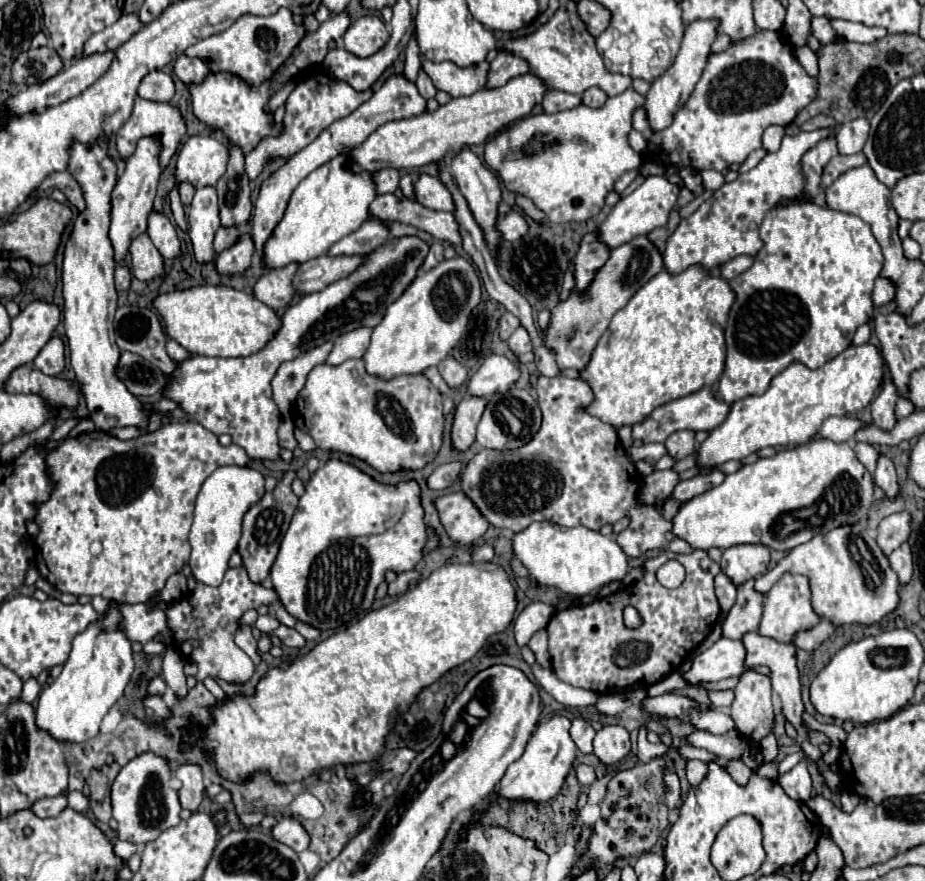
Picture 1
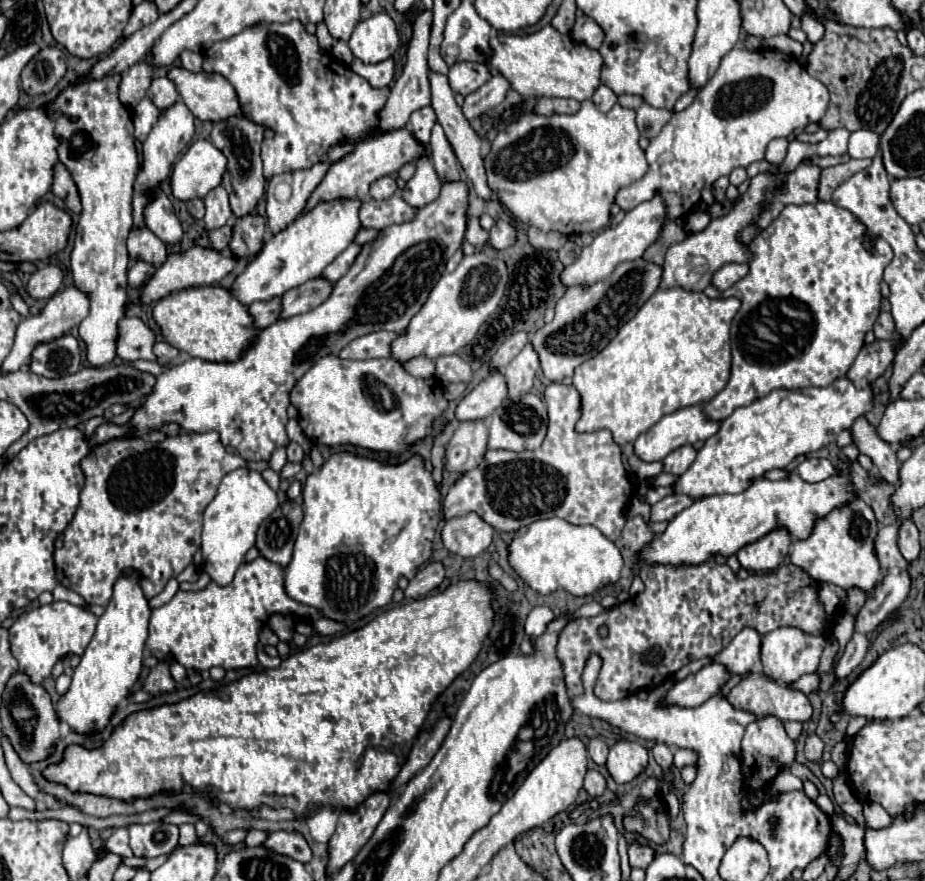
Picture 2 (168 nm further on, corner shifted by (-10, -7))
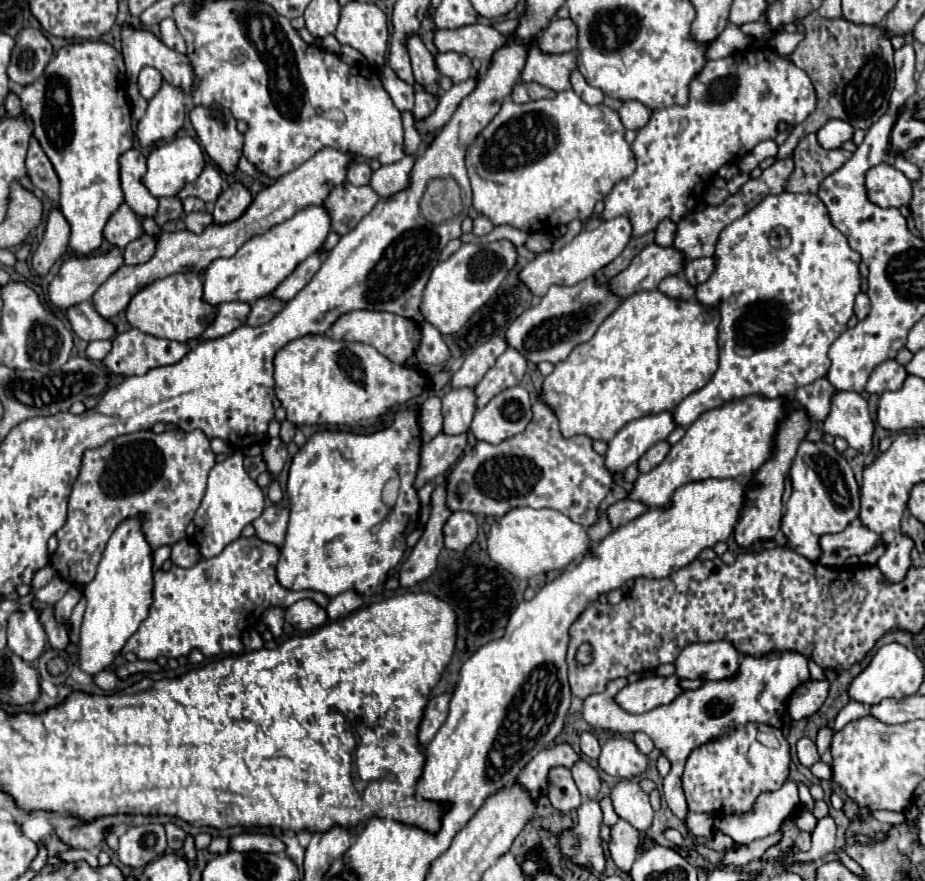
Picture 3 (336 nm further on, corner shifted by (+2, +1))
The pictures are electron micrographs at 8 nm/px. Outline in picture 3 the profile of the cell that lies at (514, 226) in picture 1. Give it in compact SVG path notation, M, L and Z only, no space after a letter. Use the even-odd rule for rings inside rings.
M478 215L476 219L474 219L474 235L478 235L478 237L482 237L482 235L488 235L490 231L494 229L494 223L488 219L488 217L484 217L484 215Z

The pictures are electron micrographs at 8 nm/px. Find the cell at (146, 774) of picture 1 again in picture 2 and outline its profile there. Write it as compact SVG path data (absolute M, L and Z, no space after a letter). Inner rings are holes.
M154 821L150 825L130 825L130 849L136 857L170 855L178 845L178 827Z

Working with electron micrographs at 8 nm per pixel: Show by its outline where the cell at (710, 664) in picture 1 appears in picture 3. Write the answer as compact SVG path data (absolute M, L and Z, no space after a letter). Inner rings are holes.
M676 673L670 677L654 675L626 685L616 695L616 703L628 713L646 713L658 705L674 701L682 691L684 689L680 687L680 677Z

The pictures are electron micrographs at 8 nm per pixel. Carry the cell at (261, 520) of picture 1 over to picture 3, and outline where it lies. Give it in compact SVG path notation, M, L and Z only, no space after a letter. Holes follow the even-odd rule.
M270 505L262 511L258 519L252 521L256 529L256 537L264 543L282 547L284 535L286 535L286 525L288 525L288 509L282 505Z

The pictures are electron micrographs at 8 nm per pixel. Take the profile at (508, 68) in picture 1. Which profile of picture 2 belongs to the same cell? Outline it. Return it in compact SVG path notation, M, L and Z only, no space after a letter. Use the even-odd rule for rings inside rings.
M494 75L490 81L486 81L480 89L470 93L462 105L464 117L470 121L470 125L480 131L480 117L490 113L490 109L498 107L504 99L504 95L510 91L510 83L502 75Z

